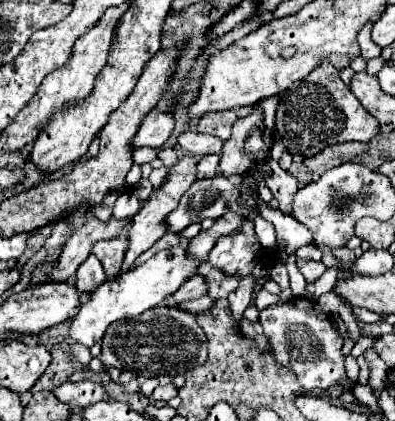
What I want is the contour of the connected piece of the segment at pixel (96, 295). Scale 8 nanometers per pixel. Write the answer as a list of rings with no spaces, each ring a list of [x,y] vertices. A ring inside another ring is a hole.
[[[181,245],[153,255],[149,261],[145,261],[139,267],[133,267],[131,271],[123,273],[119,279],[111,279],[111,281],[105,281],[103,285],[99,285],[91,293],[89,301],[83,303],[79,313],[71,319],[69,337],[75,343],[85,345],[85,347],[95,345],[113,321],[137,317],[143,311],[163,303],[163,299],[167,299],[173,291],[177,291],[181,287],[181,283],[195,273],[197,273],[197,263],[193,259],[187,259],[187,253]]]

